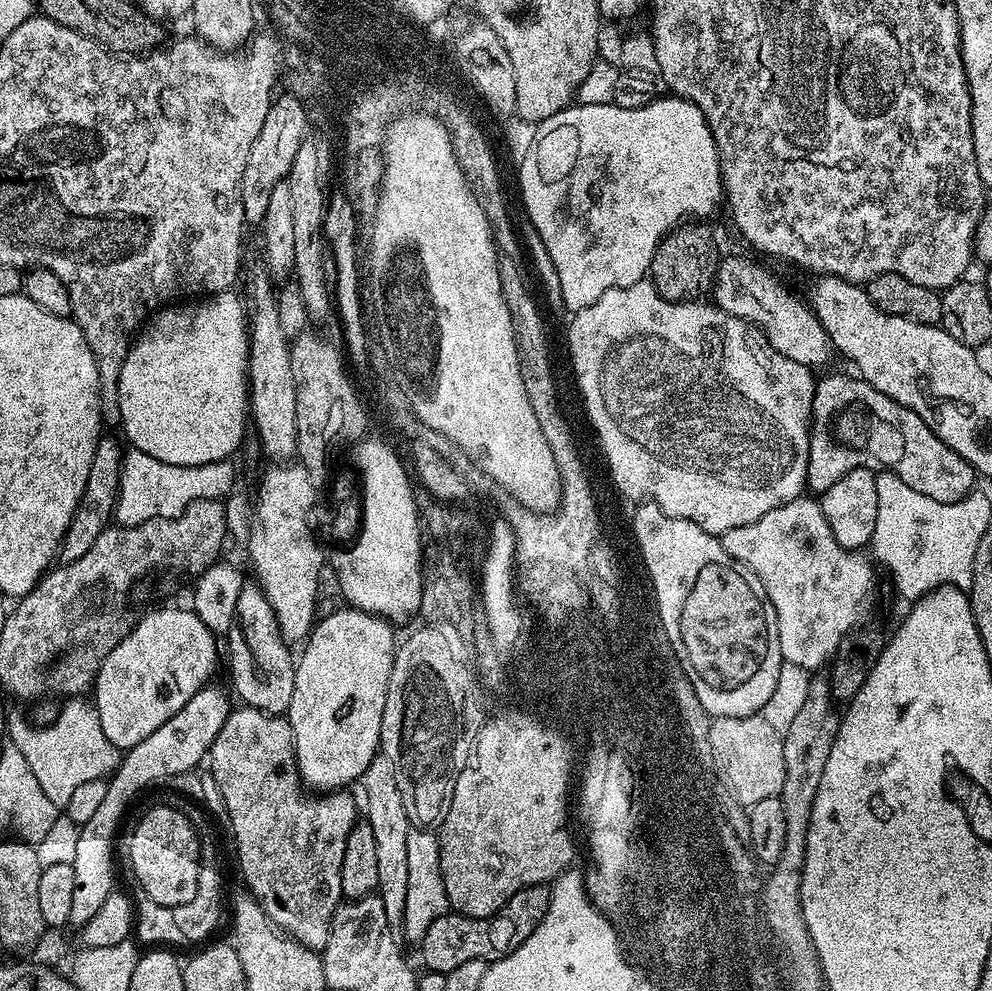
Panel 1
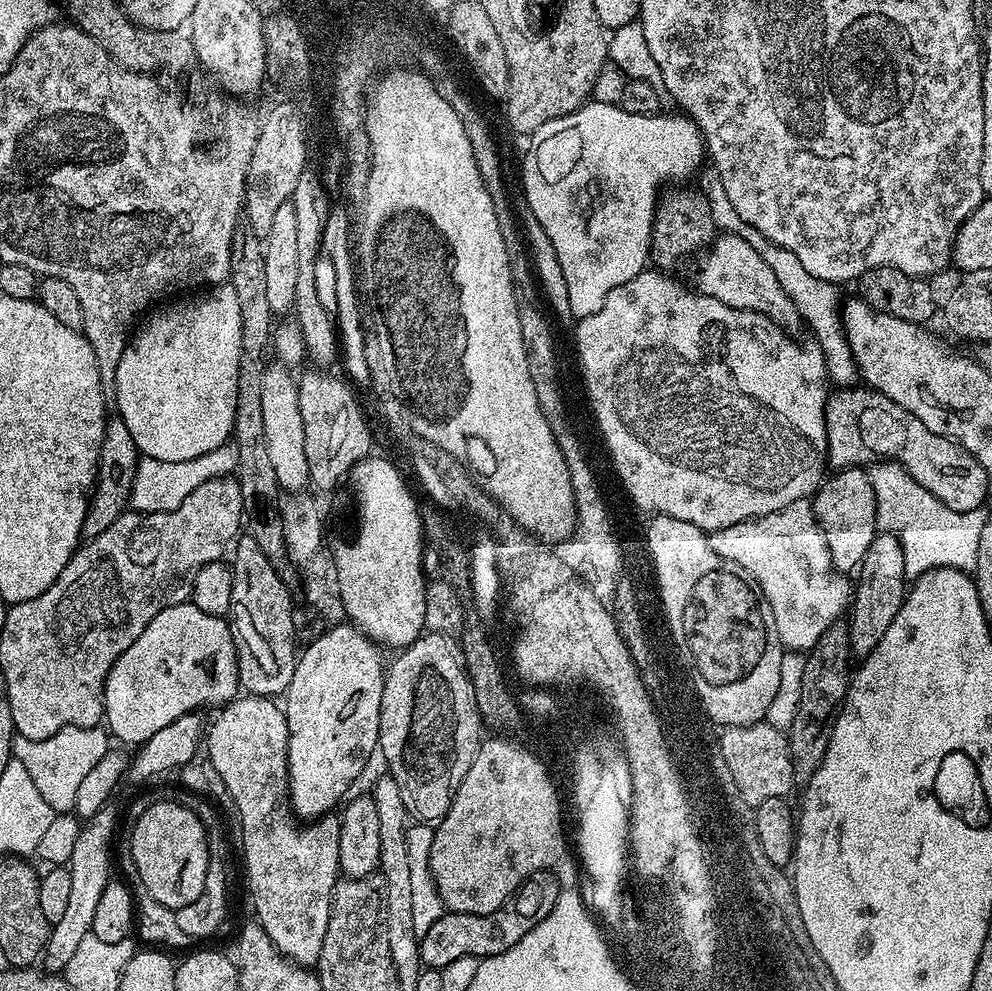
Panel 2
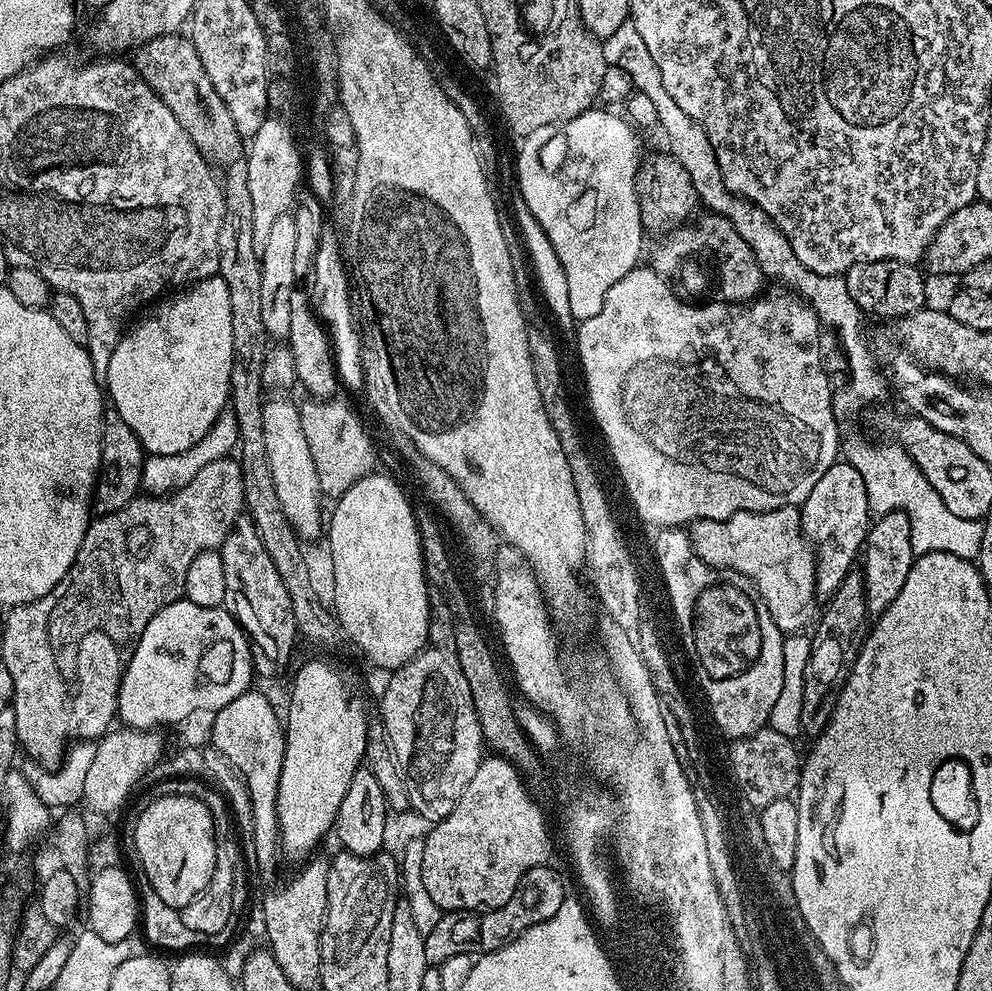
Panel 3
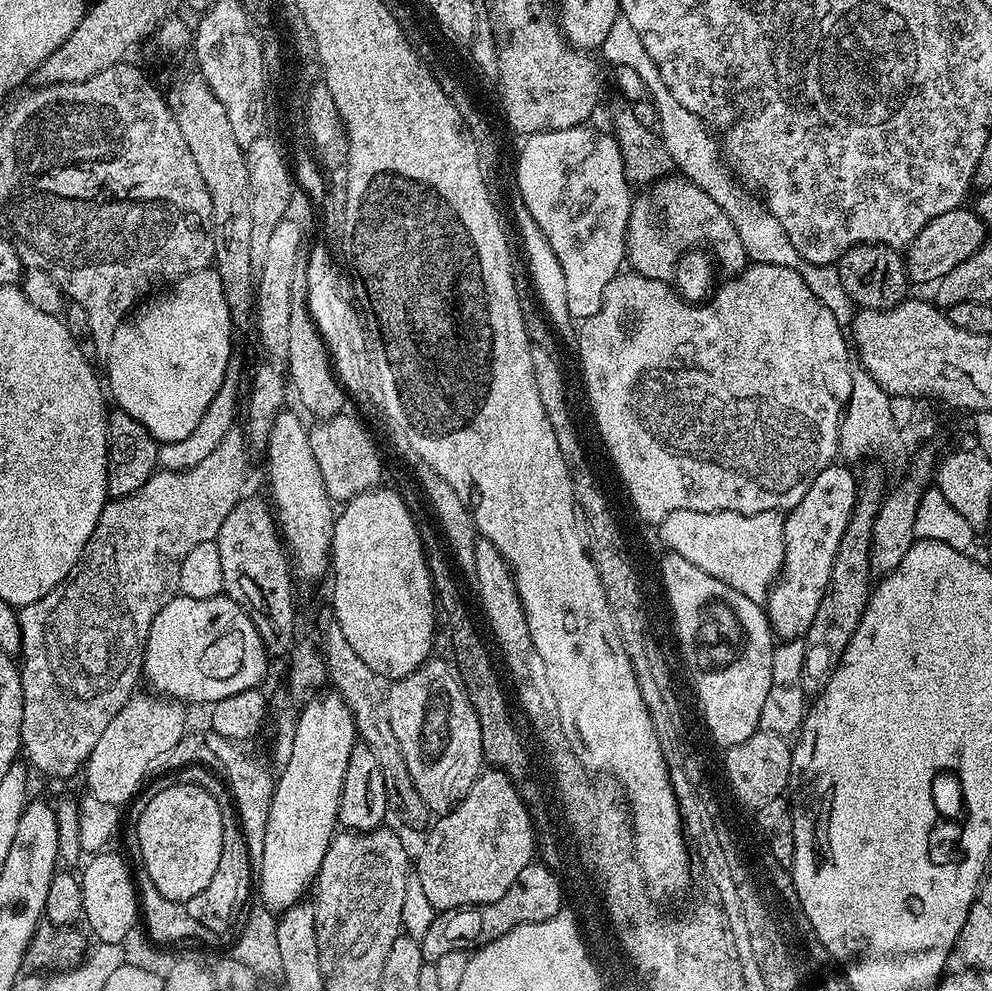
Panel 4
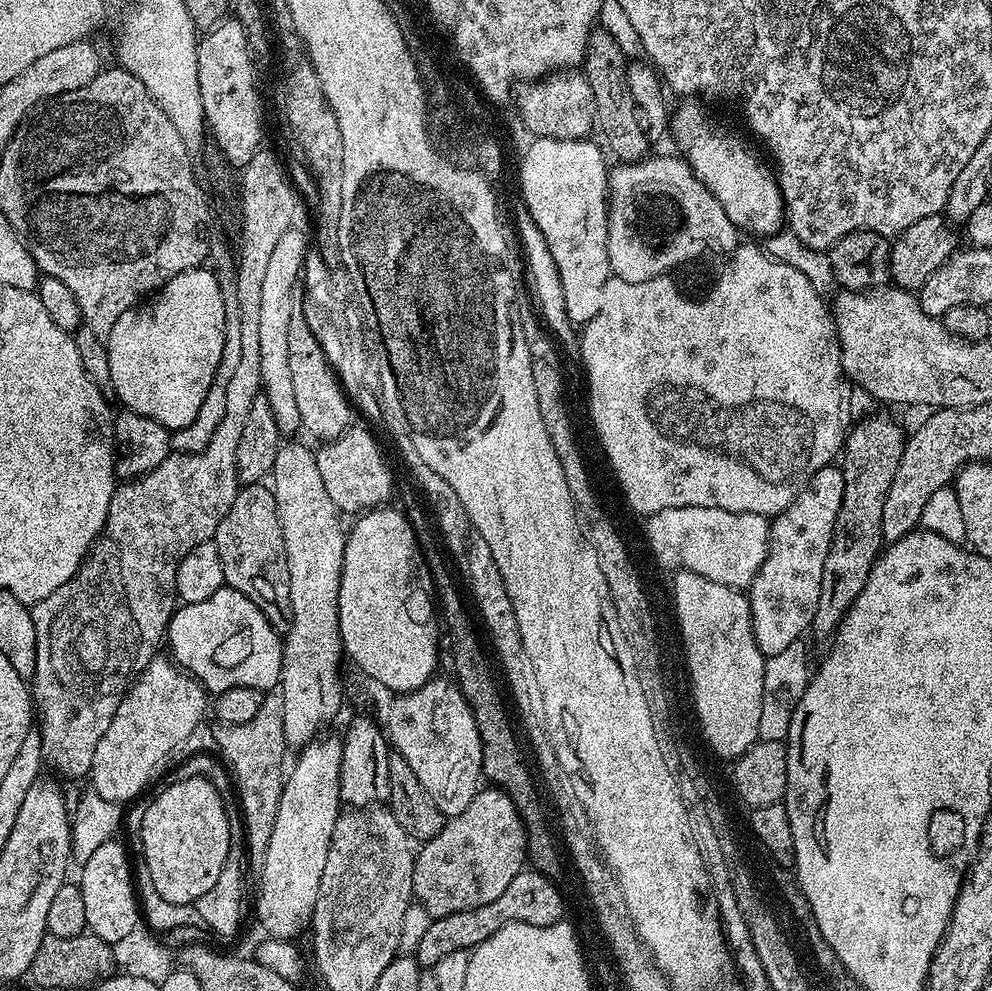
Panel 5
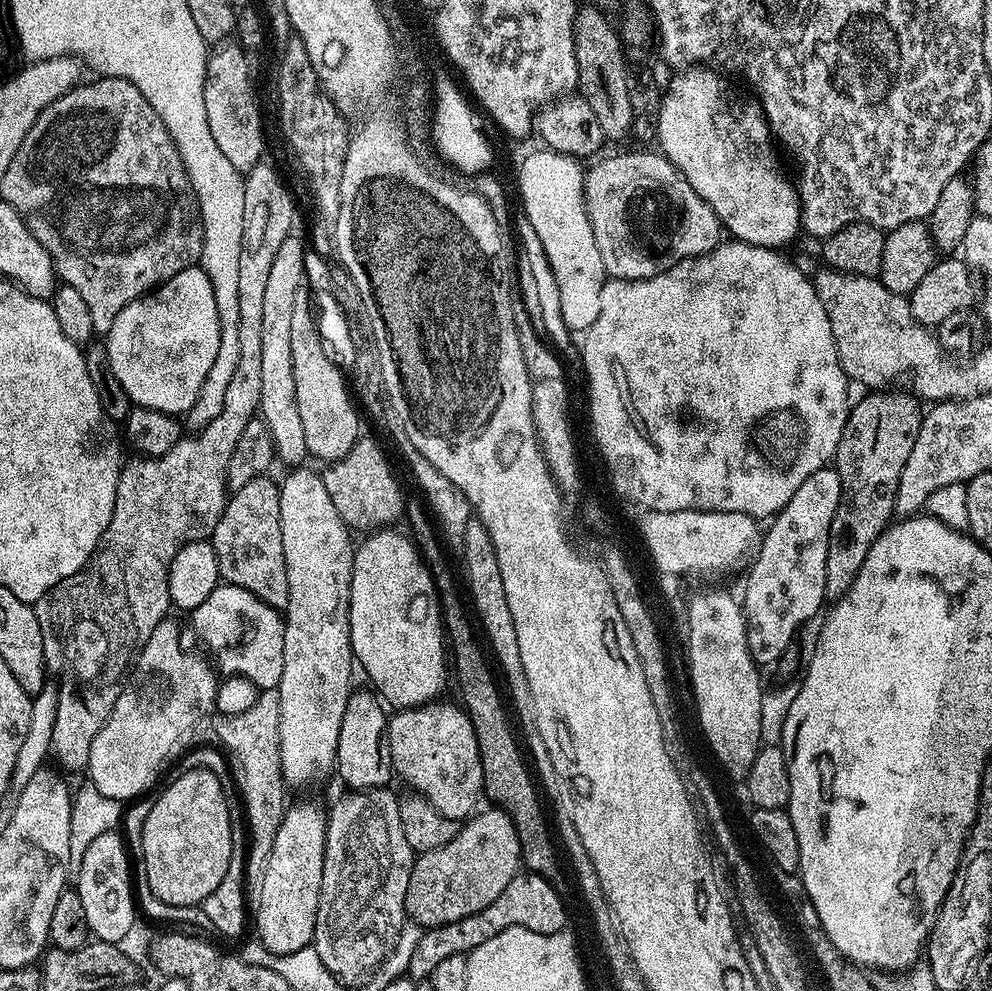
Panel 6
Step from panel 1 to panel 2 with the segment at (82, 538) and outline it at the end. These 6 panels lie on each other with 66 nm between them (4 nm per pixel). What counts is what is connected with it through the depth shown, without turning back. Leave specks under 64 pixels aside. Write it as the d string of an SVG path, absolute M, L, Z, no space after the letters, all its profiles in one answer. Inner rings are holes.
M119 418L105 419L100 461L96 467L96 483L84 519L82 536L85 541L93 540L95 536L102 534L106 526L114 526L114 522L129 507L134 474L141 459L138 446L134 446L134 438L130 438L130 430L126 430L126 422L122 422Z

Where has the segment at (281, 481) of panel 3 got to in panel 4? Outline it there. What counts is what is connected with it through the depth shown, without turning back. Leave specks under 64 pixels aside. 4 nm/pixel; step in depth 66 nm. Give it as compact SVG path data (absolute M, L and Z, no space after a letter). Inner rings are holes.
M281 410L274 418L274 430L270 430L266 453L268 484L272 487L270 500L295 575L304 580L320 580L325 575L325 579L330 572L332 535L337 513L334 511L333 500L328 497L326 482L322 482L322 470L318 470L314 450L310 450L309 429L306 424L304 428L300 421L299 411L288 411Z

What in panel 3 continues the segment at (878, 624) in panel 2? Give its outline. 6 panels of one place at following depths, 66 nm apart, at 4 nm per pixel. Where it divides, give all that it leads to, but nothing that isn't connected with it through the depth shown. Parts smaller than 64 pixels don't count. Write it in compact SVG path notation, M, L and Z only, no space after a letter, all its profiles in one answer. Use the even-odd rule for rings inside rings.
M899 510L880 516L869 527L868 536L862 544L860 573L864 579L864 593L871 617L884 613L902 590L906 575L910 572L916 553L910 539L910 522L907 515ZM864 560L864 564L863 564ZM863 564L863 566L862 566Z

